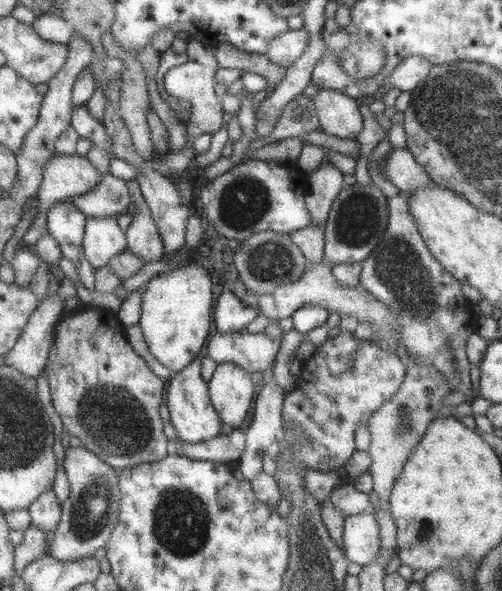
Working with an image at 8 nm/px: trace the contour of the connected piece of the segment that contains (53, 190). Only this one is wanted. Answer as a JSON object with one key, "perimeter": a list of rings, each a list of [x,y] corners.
{"perimeter":[[[56,153],[56,158],[50,162],[50,166],[46,170],[46,175],[44,175],[44,185],[40,187],[40,193],[37,195],[39,200],[37,213],[27,232],[21,239],[22,245],[34,248],[41,238],[50,235],[50,229],[48,227],[49,211],[57,203],[66,202],[71,197],[80,197],[96,191],[105,180],[106,174],[100,171],[87,157],[78,154],[62,156],[60,153]]]}

